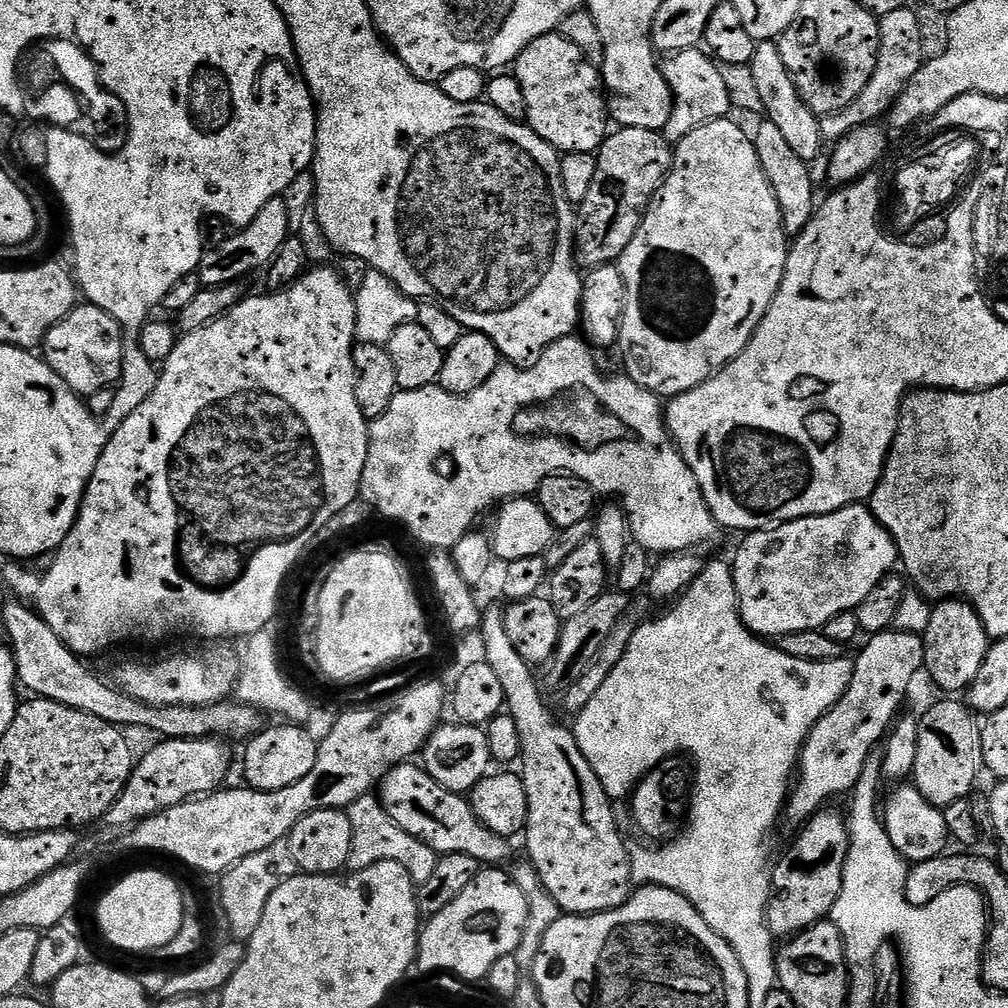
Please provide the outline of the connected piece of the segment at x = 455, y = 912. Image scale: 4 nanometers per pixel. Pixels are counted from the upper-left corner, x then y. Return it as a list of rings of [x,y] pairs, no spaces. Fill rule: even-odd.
[[[500,866],[485,867],[474,878],[474,882],[470,882],[470,886],[466,886],[466,890],[462,890],[462,894],[458,894],[450,906],[446,906],[446,910],[438,910],[438,914],[427,917],[420,930],[420,944],[416,947],[416,964],[421,973],[437,974],[443,967],[455,968],[464,976],[487,977],[498,958],[513,954],[527,928],[528,899],[504,870]]]

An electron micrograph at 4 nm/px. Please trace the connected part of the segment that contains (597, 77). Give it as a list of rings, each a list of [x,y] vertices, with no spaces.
[[[559,34],[543,36],[534,42],[520,57],[514,65],[514,75],[522,86],[524,95],[524,110],[526,123],[542,139],[550,142],[556,151],[561,154],[569,152],[597,153],[604,144],[604,139],[610,134],[610,117],[608,114],[608,101],[606,99],[606,84],[602,79],[602,72],[595,64],[590,64],[566,37]]]

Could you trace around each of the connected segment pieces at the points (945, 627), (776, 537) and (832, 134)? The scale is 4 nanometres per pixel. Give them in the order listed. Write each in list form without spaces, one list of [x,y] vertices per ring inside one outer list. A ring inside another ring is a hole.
[[[963,598],[939,601],[930,614],[930,626],[922,633],[924,637],[923,671],[941,688],[944,694],[963,693],[974,682],[982,662],[988,653],[990,637],[982,626],[972,605]]]
[[[863,503],[848,504],[842,510],[834,510],[821,516],[807,516],[777,524],[775,528],[762,528],[743,537],[736,557],[730,563],[734,574],[734,586],[738,590],[740,617],[749,632],[761,638],[779,638],[802,630],[823,629],[834,614],[855,610],[882,582],[884,576],[897,567],[898,553],[892,535],[876,520],[871,507]]]
[[[905,6],[881,17],[879,54],[874,74],[871,75],[866,88],[850,106],[844,107],[840,112],[821,117],[820,129],[825,141],[840,141],[850,131],[865,124],[875,123],[885,117],[918,70],[923,67],[924,61],[920,24],[915,9]]]

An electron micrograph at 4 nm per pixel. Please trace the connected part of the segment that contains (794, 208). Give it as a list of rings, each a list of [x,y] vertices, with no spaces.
[[[765,119],[757,126],[752,136],[754,150],[758,150],[758,162],[762,162],[762,170],[766,174],[766,182],[770,182],[770,190],[774,190],[774,198],[778,198],[778,210],[782,214],[784,232],[789,238],[795,238],[806,230],[806,226],[816,215],[818,195],[812,185],[812,172],[809,161],[798,158],[787,139],[774,126],[774,122]]]

